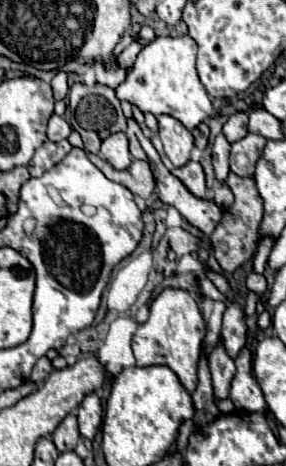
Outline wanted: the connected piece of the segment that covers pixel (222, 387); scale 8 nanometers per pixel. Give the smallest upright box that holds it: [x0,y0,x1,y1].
[208,344,236,400]

